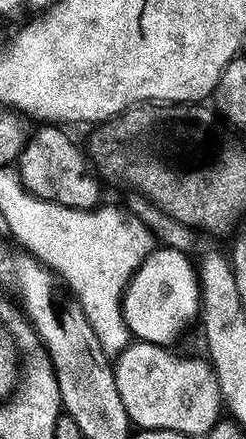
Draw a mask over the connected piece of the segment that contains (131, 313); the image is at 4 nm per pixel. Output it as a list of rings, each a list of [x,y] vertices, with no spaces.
[[[170,246],[151,250],[122,294],[122,315],[131,335],[140,342],[169,347],[181,336],[186,321],[199,314],[198,271],[192,258]]]

